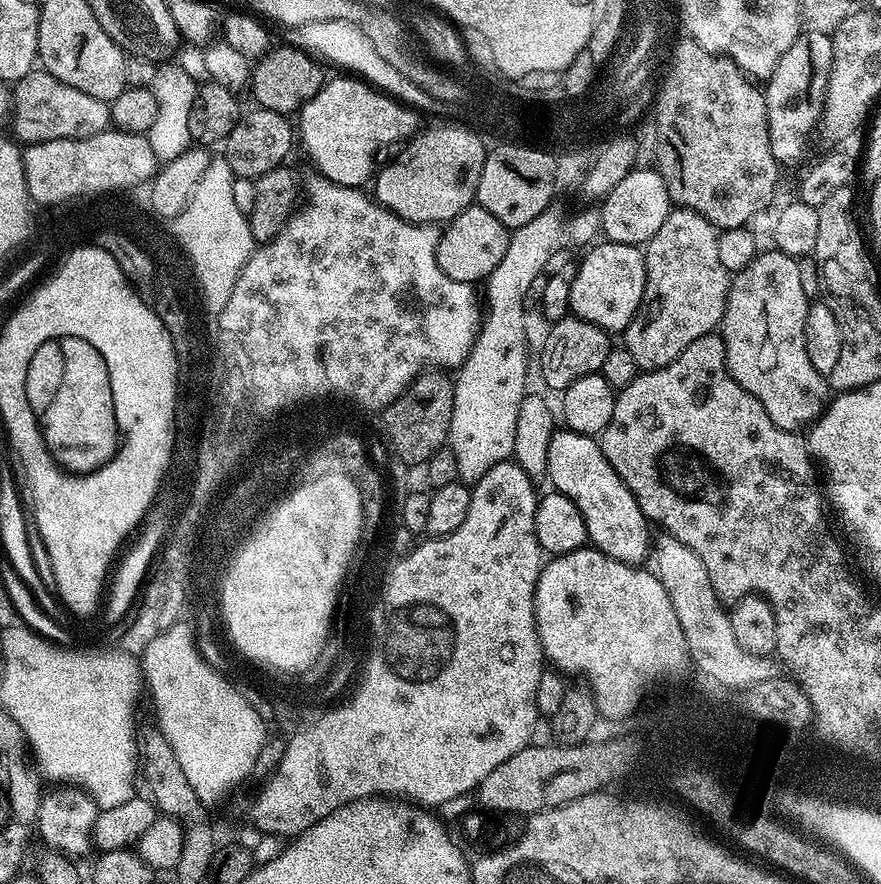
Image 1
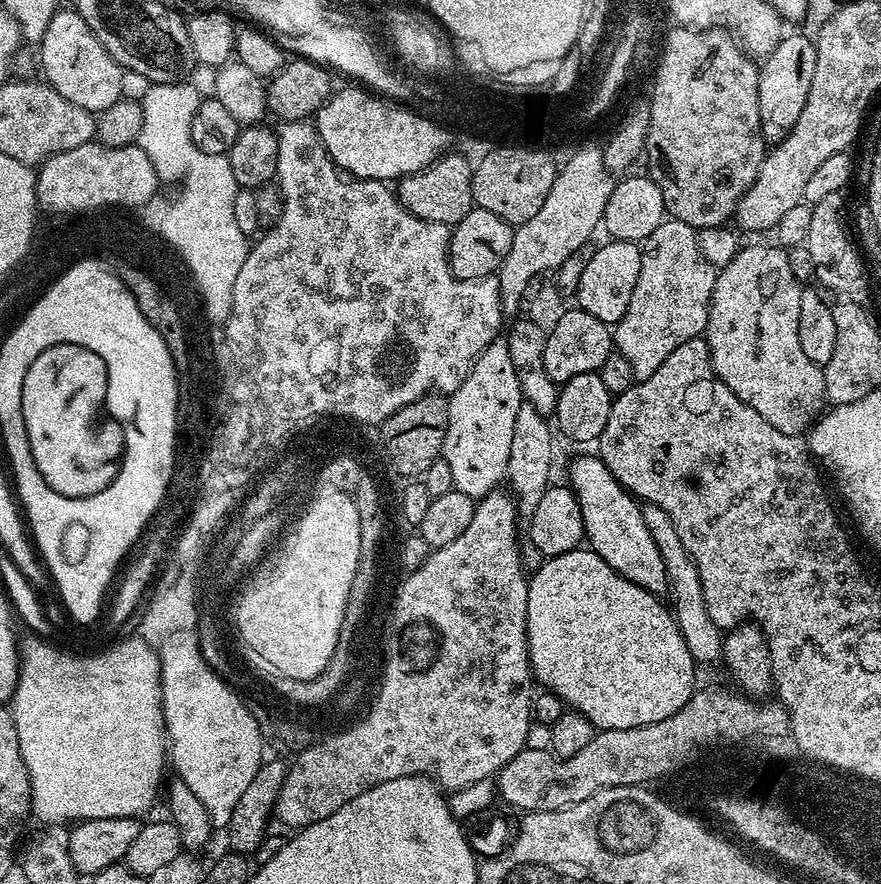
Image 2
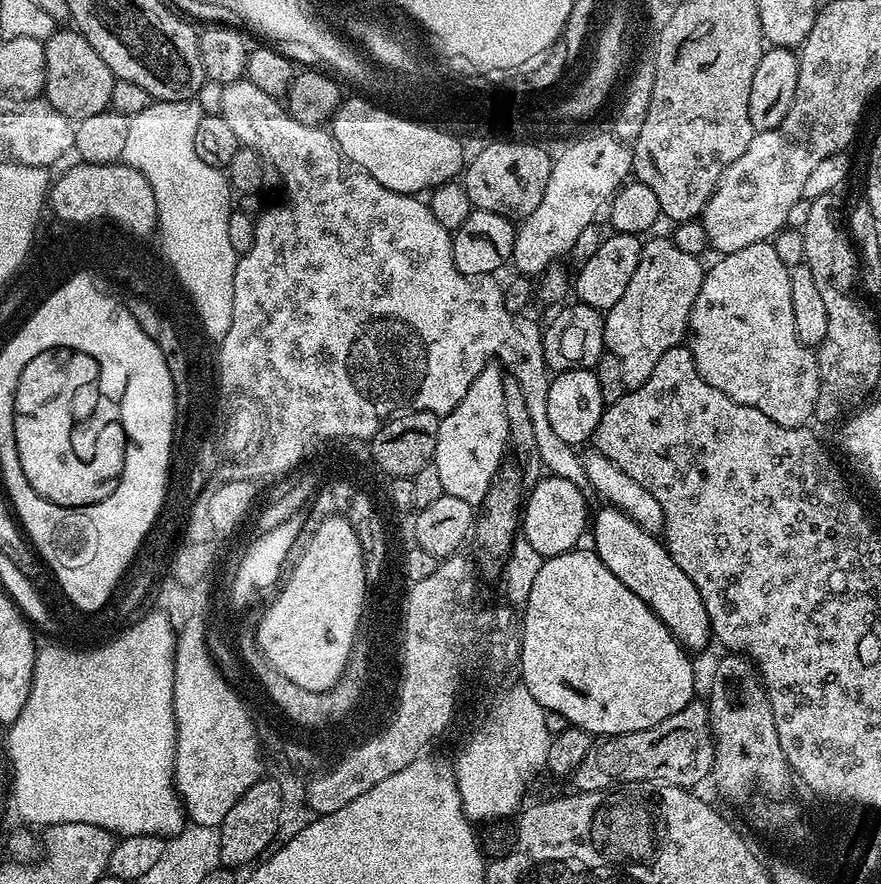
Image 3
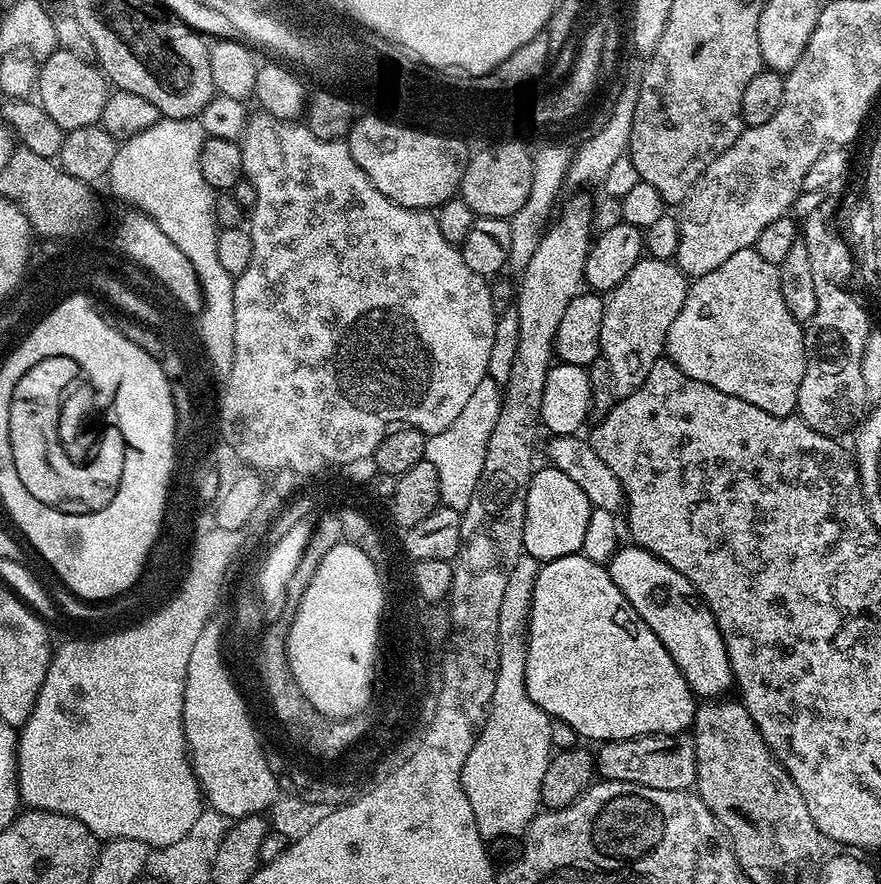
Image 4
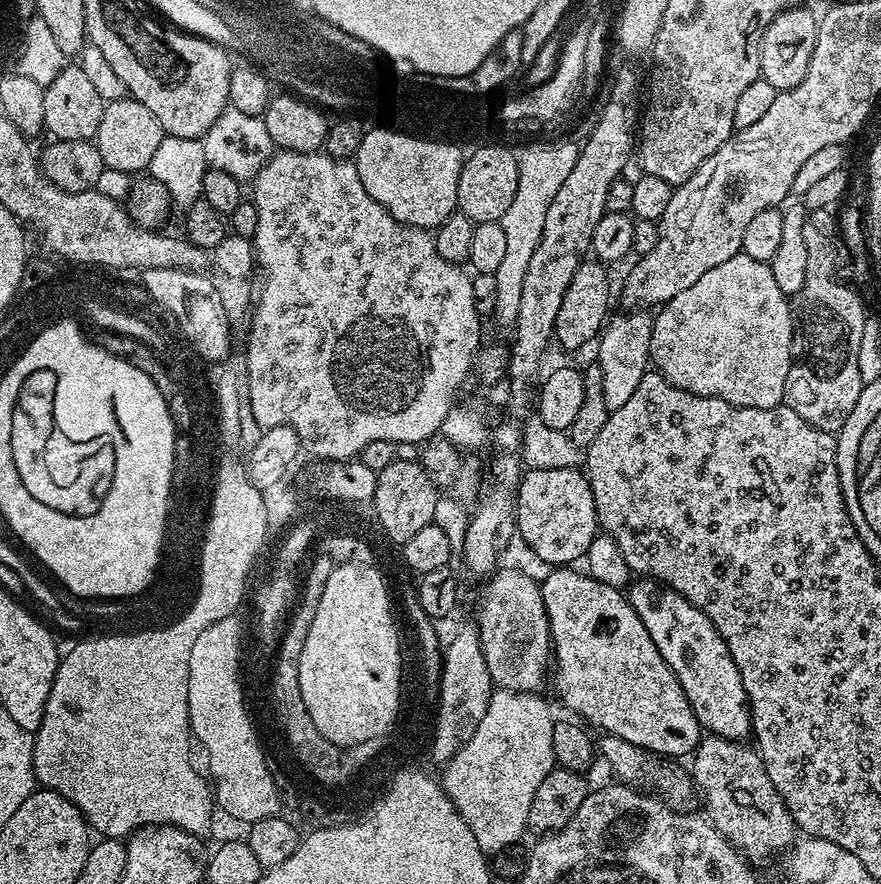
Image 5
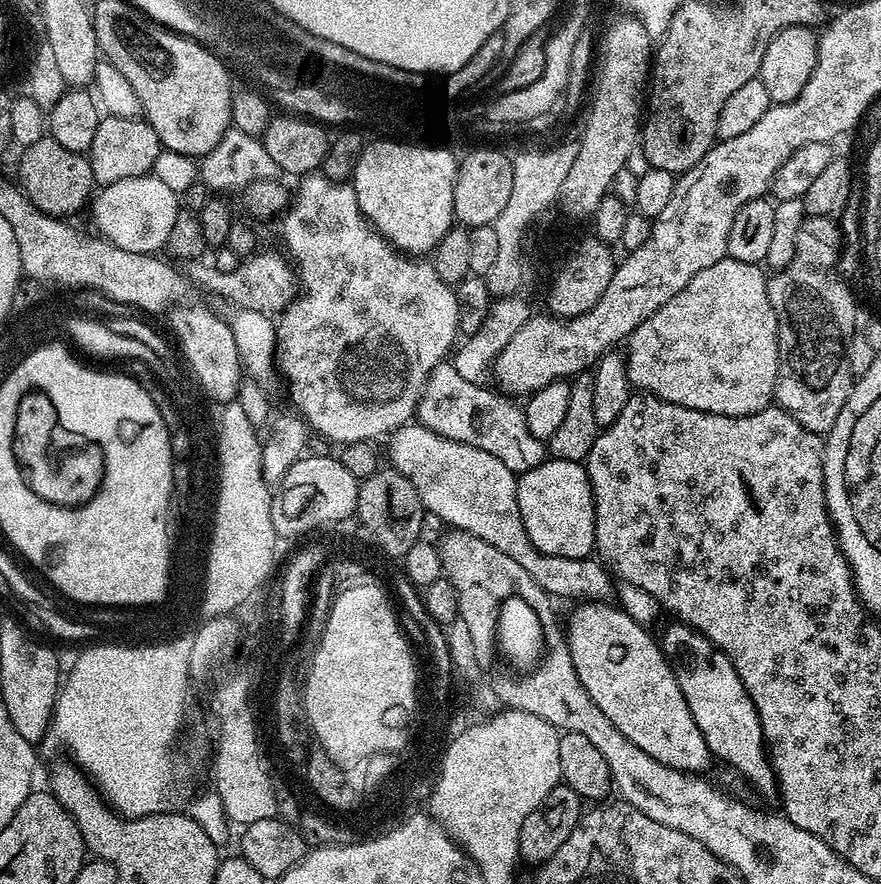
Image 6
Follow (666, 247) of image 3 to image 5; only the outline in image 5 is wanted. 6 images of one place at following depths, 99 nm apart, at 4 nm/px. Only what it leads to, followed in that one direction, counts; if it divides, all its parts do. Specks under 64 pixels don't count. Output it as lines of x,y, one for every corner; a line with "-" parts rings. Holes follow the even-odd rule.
628,310
625,316
613,315
598,337
600,349
597,350
595,359
602,366
602,395
610,410
630,402
638,382
642,382
644,373
649,371
648,350
652,341
653,317
644,312
647,311

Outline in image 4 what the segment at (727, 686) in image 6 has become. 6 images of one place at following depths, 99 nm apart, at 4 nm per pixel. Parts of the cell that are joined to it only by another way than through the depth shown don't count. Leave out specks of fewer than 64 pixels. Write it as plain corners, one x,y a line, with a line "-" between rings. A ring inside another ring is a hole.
635,542
629,545
629,548
618,547
606,564
614,586
622,590
646,626
658,634
658,640
666,646
670,658
674,658
678,670
682,670
693,693
700,698
721,697
722,689
728,684
730,686
734,677
724,639
714,622
712,611
700,599
695,586
682,578
674,566
662,562
662,558

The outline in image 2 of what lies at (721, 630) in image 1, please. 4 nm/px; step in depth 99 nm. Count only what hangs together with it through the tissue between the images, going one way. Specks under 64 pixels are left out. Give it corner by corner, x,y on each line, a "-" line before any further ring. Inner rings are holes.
645,503
642,511
646,530
650,530
650,538
654,538
662,554
671,595
676,595
676,608
674,604
676,625
680,628
682,638
693,660
701,665
708,664
711,660
719,661
722,656
722,632
714,626
714,622
710,622
710,614
706,614
706,602
702,598
702,584
698,578
695,562
682,546
682,540
678,538
678,530
674,530
674,522
670,522
670,514
666,514
666,510
662,510
657,504

